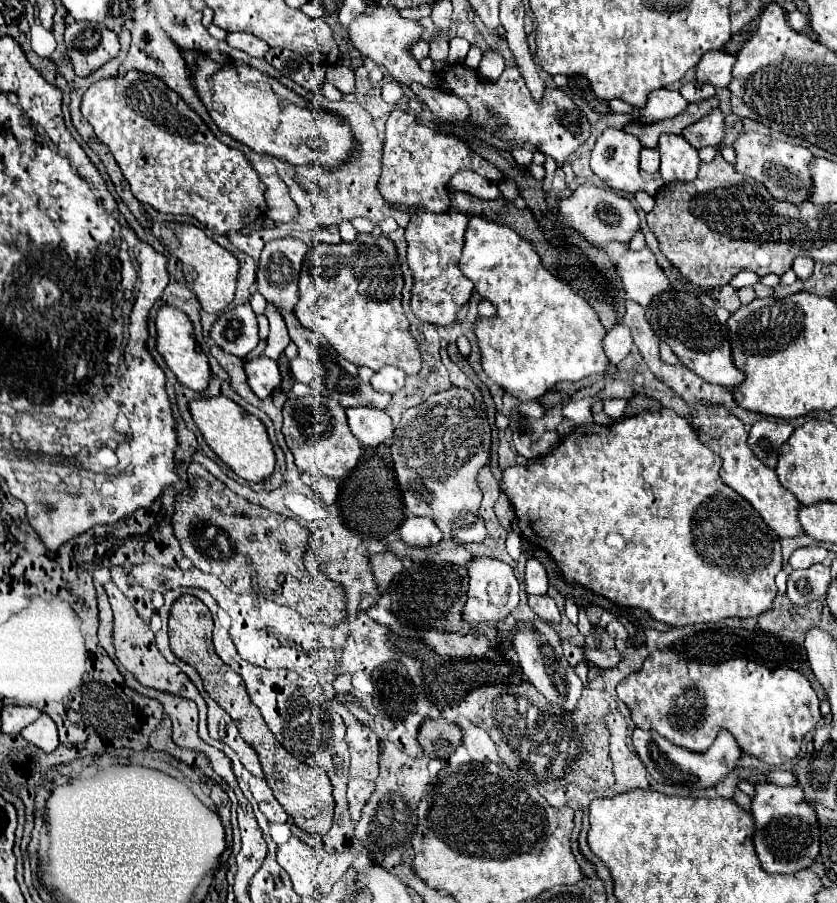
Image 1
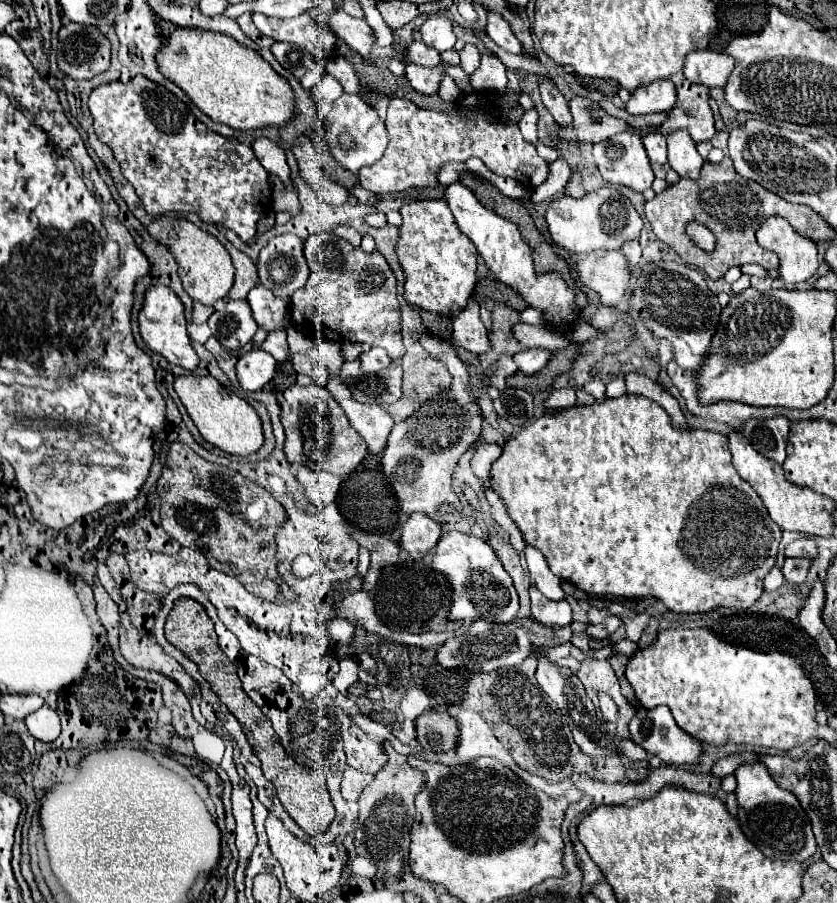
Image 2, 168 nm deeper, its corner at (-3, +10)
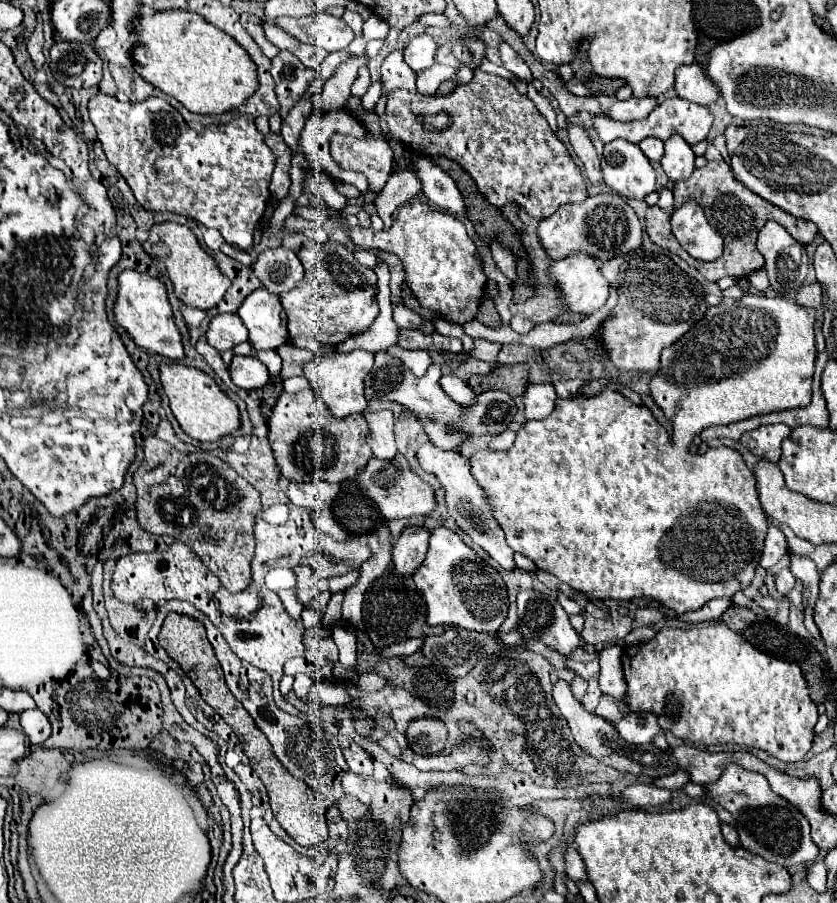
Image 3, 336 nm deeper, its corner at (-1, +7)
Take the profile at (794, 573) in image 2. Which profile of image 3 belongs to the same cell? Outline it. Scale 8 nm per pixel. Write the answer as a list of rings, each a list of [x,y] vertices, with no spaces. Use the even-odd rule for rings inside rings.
[[[783,568],[775,574],[775,588],[777,588],[779,594],[787,596],[793,590],[793,586],[795,586],[795,576],[791,574],[789,568]]]

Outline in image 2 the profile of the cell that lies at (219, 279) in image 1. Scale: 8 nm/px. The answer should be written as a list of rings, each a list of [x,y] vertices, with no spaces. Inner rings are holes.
[[[159,217],[147,225],[147,231],[173,253],[179,265],[183,289],[191,295],[191,299],[201,301],[203,305],[213,305],[217,299],[223,299],[229,293],[233,285],[233,263],[227,249],[215,235],[203,231],[187,219],[177,217]]]

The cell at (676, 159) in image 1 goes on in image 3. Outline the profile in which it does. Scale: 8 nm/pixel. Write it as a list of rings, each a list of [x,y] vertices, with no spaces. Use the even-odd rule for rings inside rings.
[[[679,134],[665,140],[665,154],[661,158],[661,166],[673,182],[687,180],[687,176],[691,176],[691,172],[695,170],[695,154]]]

